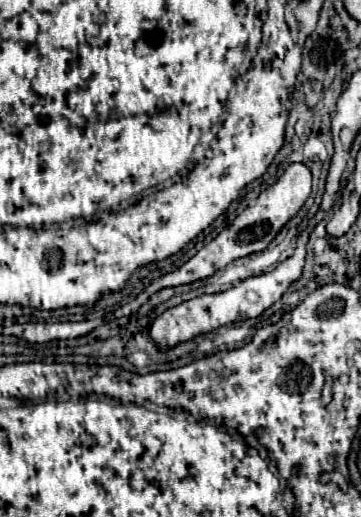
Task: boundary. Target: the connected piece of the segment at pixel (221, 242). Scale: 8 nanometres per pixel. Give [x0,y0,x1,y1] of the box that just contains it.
[149,164,311,296]

